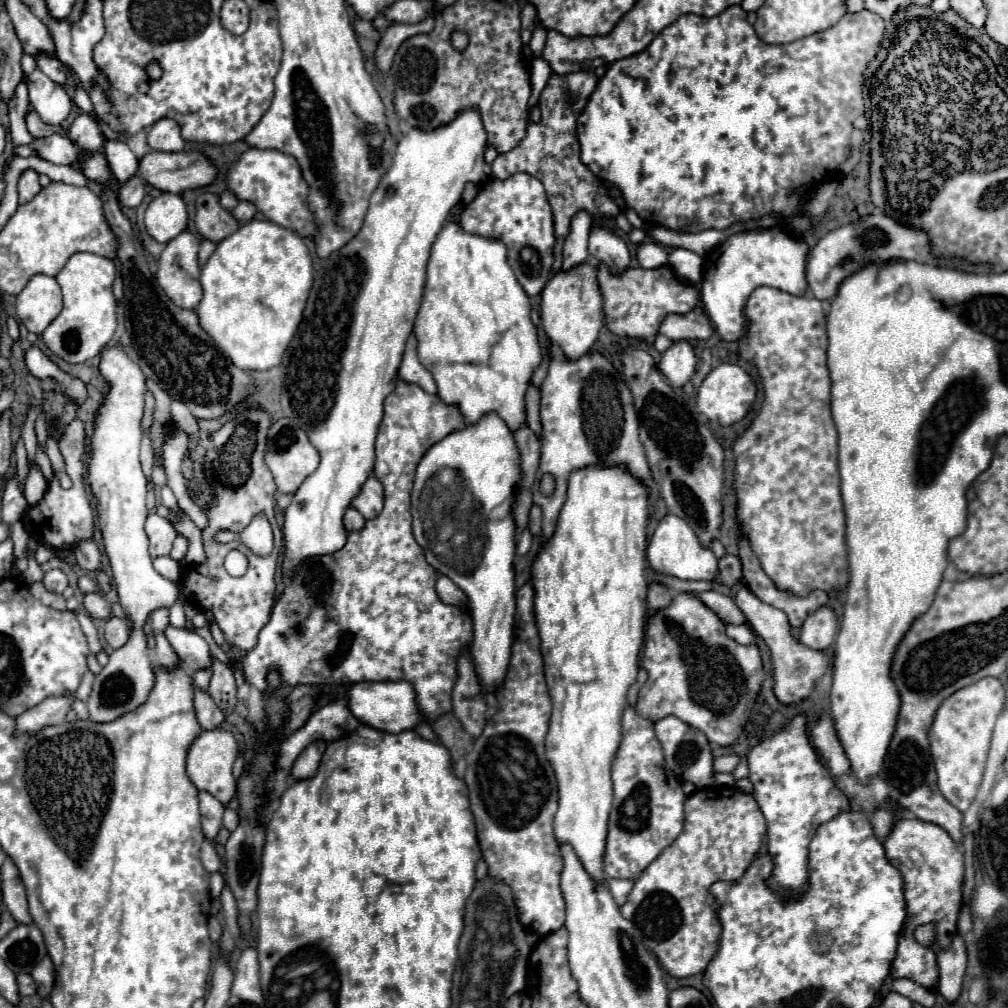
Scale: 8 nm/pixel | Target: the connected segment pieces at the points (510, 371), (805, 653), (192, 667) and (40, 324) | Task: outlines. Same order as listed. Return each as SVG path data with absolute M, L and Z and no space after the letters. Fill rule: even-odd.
M448 222L444 224L444 228L440 230L436 242L432 244L432 252L428 258L428 268L426 268L426 286L424 286L424 296L422 296L422 304L414 322L414 334L418 338L418 358L420 362L432 372L436 384L438 384L438 396L446 402L446 404L458 404L462 414L466 416L468 422L478 422L484 414L488 412L498 412L498 416L510 426L510 430L516 430L524 420L526 420L526 406L524 406L524 394L528 388L528 382L532 378L534 368L540 364L542 360L542 350L538 344L538 334L536 328L530 320L530 300L524 294L522 286L518 284L508 260L506 260L506 246L500 240L494 238L484 238L478 234L468 234L462 230L462 226L458 222Z
M740 588L734 594L734 602L738 604L738 608L748 618L752 630L766 642L766 646L772 652L774 680L776 680L774 694L776 694L776 698L784 704L800 704L802 700L806 700L812 694L812 690L816 686L816 680L828 670L828 656L800 644L790 632L790 624L788 624L786 614L782 610L774 608L774 606L768 606L766 602L760 602L748 588Z
M168 626L166 638L188 672L206 670L212 666L212 654L202 636L196 636L194 632L188 632L184 628Z
M36 274L16 298L16 314L28 332L42 334L62 310L62 292L52 276Z

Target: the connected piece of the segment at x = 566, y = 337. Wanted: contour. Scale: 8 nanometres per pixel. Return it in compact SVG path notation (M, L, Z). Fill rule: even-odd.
M582 262L572 270L562 270L552 276L552 280L542 290L542 326L552 344L558 344L566 358L576 360L586 354L598 338L598 330L604 322L602 312L602 292L596 278L596 266Z

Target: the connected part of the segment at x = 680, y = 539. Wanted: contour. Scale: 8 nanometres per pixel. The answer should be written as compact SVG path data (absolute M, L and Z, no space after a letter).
M668 514L658 522L646 552L648 552L648 564L656 572L670 574L680 580L716 580L716 566L718 566L716 556L712 554L710 548L700 546L692 528L676 514Z

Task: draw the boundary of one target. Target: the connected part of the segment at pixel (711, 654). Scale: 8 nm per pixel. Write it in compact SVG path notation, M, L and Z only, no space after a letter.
M690 592L676 594L668 608L658 610L648 620L642 666L648 672L648 680L640 690L636 712L652 722L672 714L682 722L696 726L696 730L704 732L706 738L718 746L730 746L742 734L744 726L752 716L752 708L762 690L764 680L758 646L742 646L730 640L724 632L724 622Z

